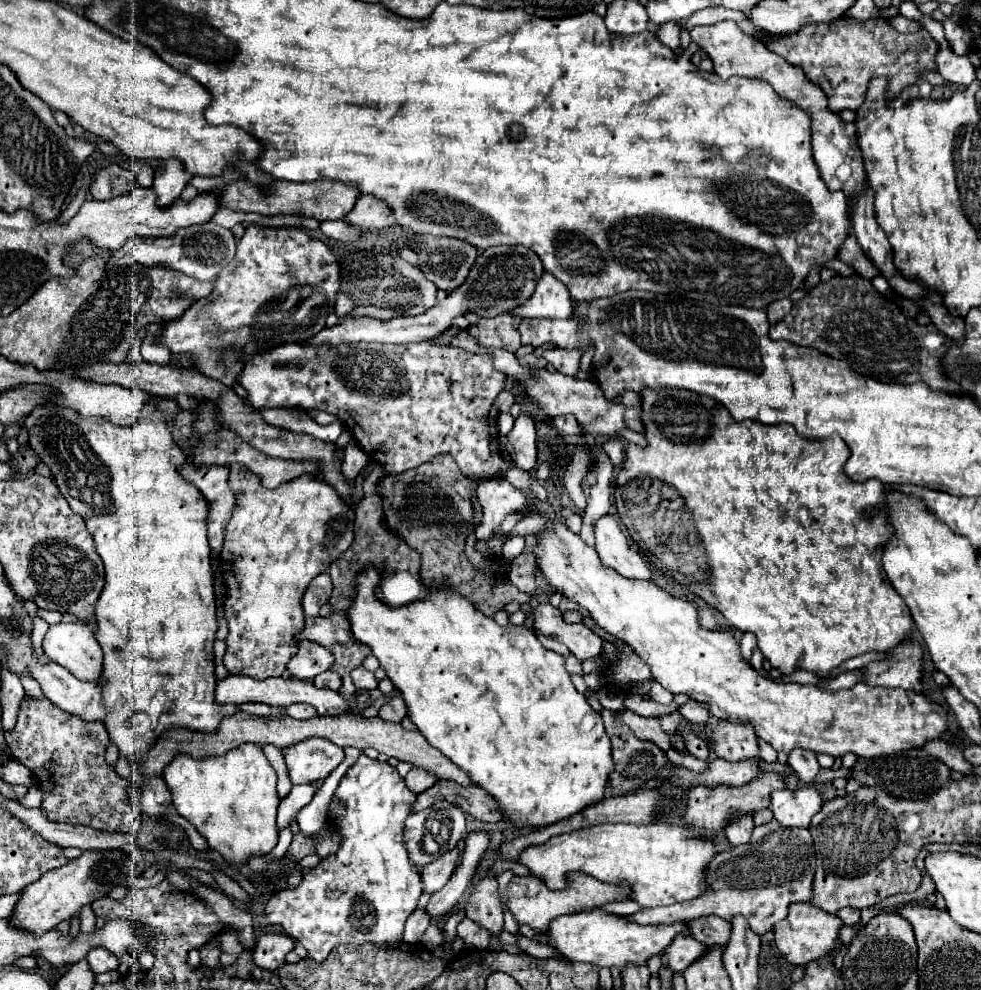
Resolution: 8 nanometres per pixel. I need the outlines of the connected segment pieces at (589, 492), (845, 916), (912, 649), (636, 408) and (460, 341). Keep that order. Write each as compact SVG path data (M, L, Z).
M596 446L596 466L592 468L592 472L586 476L586 480L582 482L584 486L584 494L586 494L587 505L582 516L582 528L579 533L582 540L590 546L594 546L594 532L592 532L592 522L598 520L600 516L604 516L610 509L610 494L612 494L612 462L610 458L604 454L602 446Z
M842 908L842 912L836 912L836 914L844 924L856 924L860 920L860 910L858 908Z
M906 642L888 652L884 662L872 662L866 668L866 684L890 686L922 692L922 650L918 642Z
M624 392L624 396L620 394L616 398L616 402L624 402L626 404L626 412L624 412L624 422L630 430L636 430L636 432L644 432L642 428L642 398L640 394L636 392Z
M450 328L450 332L446 336L440 338L442 342L450 342L452 346L458 346L458 348L464 348L468 352L476 352L476 354L482 354L484 348L476 344L474 338L470 338L464 330L458 330L458 328Z

